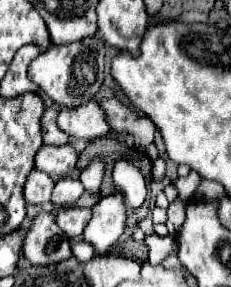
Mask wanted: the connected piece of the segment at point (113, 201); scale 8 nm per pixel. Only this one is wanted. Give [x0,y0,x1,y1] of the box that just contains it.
[83,194,127,254]

